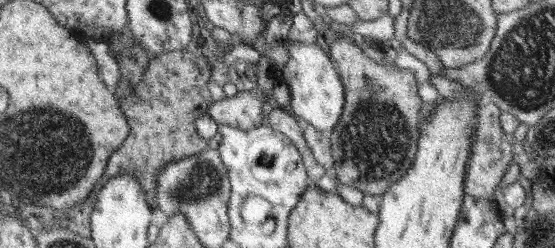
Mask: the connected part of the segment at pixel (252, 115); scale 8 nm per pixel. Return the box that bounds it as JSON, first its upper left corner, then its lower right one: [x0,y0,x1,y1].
[207,89,267,130]

